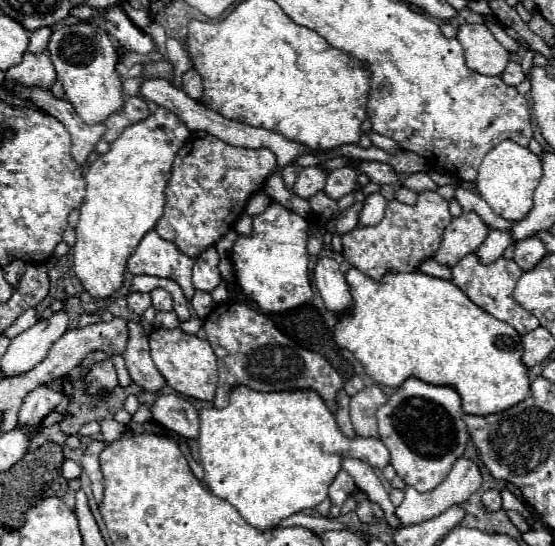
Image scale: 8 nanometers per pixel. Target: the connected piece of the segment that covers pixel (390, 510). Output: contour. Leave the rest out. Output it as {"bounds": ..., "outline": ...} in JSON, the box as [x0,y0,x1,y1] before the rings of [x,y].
{"bounds":[343,459,401,529],"outline":[[[345,459],[343,461],[343,469],[353,477],[355,485],[367,493],[369,501],[377,503],[383,511],[385,511],[385,519],[387,523],[393,527],[393,529],[399,529],[401,523],[399,523],[399,517],[395,513],[395,505],[391,503],[389,499],[389,493],[385,491],[385,487],[381,485],[381,481],[377,479],[375,471],[371,467],[365,467],[363,461],[357,461],[357,459]]]}

